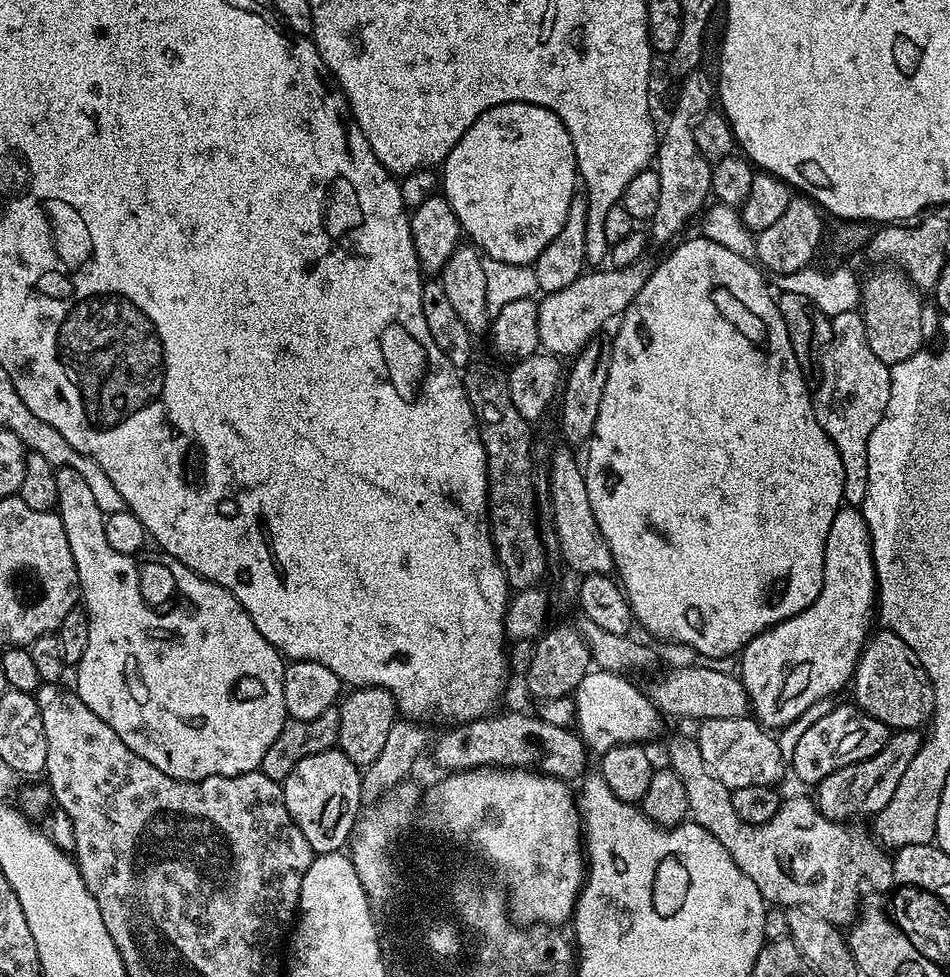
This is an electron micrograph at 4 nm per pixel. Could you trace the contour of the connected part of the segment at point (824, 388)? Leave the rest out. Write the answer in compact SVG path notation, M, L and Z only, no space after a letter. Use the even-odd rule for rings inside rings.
M859 311L842 312L830 322L831 342L820 360L821 379L813 391L812 409L820 426L824 425L824 416L840 412L840 400L884 400L886 404L890 396L891 369L871 350L863 315Z

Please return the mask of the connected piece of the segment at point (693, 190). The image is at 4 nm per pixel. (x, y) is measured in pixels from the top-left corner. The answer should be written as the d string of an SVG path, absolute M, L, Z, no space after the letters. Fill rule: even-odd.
M697 70L681 79L676 108L657 143L654 164L660 180L660 197L656 212L650 219L650 226L658 242L668 241L685 226L690 215L697 215L711 191L712 164L704 159L694 138L694 126L697 120L711 109L716 94L713 79L711 82L702 73L703 71Z

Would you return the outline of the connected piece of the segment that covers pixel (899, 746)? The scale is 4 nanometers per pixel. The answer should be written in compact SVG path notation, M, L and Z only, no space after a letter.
M896 730L889 735L886 746L878 750L870 758L862 762L854 762L850 766L842 766L842 770L834 770L815 789L816 807L823 816L837 822L848 822L852 816L872 818L881 812L894 798L894 790L898 790L898 782L902 782L902 774L906 774L906 766L914 762L914 754L920 749L921 733L916 730Z

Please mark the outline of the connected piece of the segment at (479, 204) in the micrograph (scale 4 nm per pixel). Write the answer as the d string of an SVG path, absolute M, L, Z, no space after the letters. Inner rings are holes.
M522 102L494 106L490 110L483 112L468 127L466 134L462 134L462 138L456 143L454 150L450 150L450 154L443 162L442 171L444 171L444 176L442 172L442 195L444 199L450 202L450 206L460 223L463 235L465 237L472 236L473 241L471 240L471 243L489 260L510 262L511 264L527 264L529 266L534 264L542 250L546 249L546 246L550 244L557 232L556 191L559 188L570 188L569 190L572 190L576 188L574 187L575 184L578 184L578 165L576 163L574 142L566 130L566 126L558 118L558 114L554 114L549 108L543 108L537 104L523 104Z

